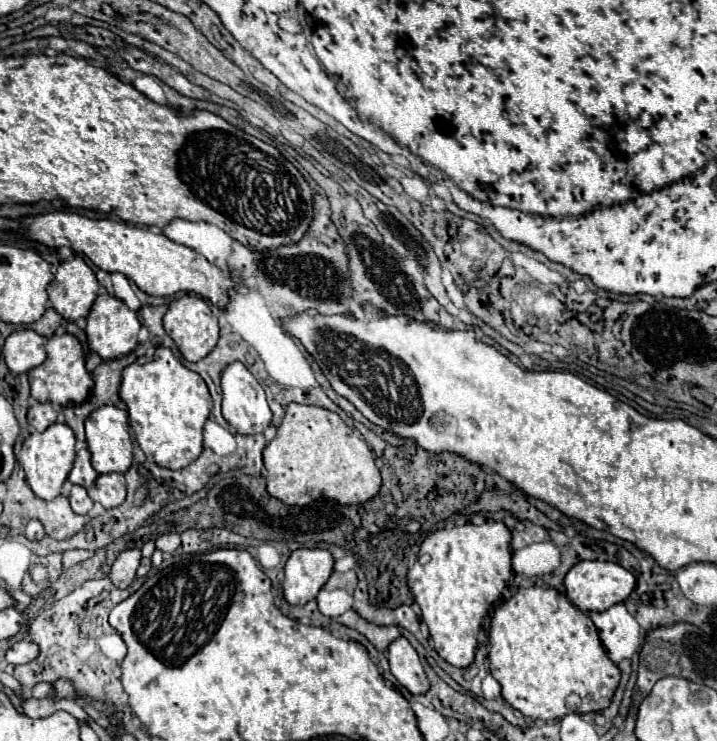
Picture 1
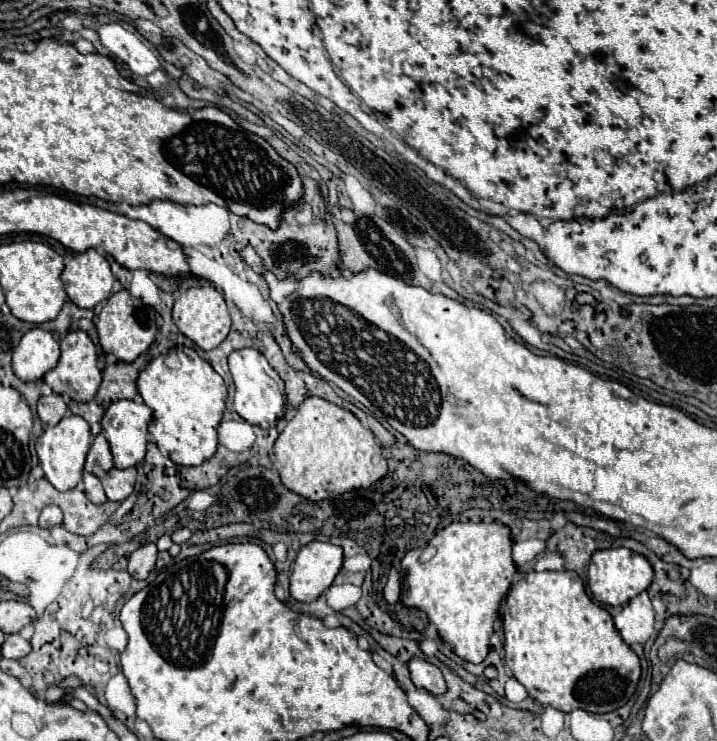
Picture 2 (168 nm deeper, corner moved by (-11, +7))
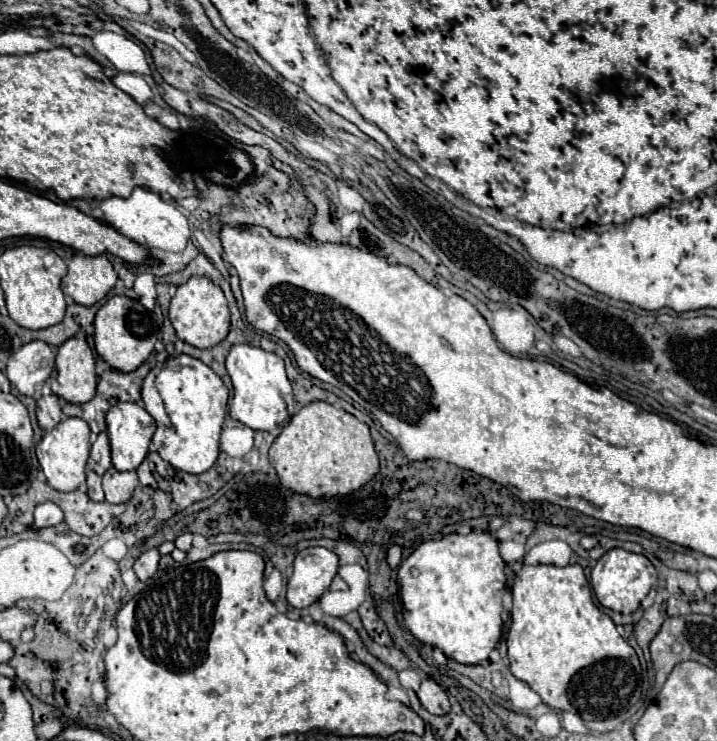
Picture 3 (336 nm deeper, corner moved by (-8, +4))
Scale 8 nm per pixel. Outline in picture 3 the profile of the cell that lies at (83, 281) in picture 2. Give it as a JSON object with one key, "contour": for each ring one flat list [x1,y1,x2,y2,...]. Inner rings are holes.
{"contour":[[76,253,62,279,62,291,80,305,94,305,108,295,116,279,118,275,106,255,90,257]]}

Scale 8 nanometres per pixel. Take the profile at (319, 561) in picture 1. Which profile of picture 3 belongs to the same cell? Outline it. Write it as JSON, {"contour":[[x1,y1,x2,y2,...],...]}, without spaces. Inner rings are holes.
{"contour":[[308,547,294,559,294,571,288,579,288,603,292,607,310,607,330,587,338,571,338,555,324,547]]}

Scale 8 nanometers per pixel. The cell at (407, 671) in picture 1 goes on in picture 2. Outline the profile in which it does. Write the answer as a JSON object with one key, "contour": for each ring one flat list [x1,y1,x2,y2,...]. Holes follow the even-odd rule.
{"contour":[[411,658,409,660,409,672,411,672,411,682,417,688,425,688,431,694,443,694,445,692,443,674,435,664,431,664,423,658]]}

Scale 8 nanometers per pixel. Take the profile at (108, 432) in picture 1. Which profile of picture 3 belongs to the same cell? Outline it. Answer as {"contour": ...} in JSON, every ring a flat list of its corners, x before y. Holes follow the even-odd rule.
{"contour":[[116,403,106,415,112,463,120,471,134,471,148,455,156,421,136,403]]}

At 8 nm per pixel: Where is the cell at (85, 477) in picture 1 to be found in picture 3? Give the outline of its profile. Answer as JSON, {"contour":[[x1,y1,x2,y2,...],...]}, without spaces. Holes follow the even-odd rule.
{"contour":[[102,431,102,433,96,437,96,441,92,443,88,467,94,469,98,475,104,475,104,473,112,467,112,459,110,459,110,443,108,443,106,431]]}

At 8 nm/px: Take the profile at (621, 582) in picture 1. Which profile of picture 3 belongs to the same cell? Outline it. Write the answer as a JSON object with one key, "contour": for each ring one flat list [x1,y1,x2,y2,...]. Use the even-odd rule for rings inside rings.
{"contour":[[610,549,608,553,604,553,596,561,592,575,590,575,590,583,592,583,592,589,596,593,596,599,604,607,618,611,618,613,634,613,640,607,642,599,656,585,656,579,658,579,656,569,644,555,630,553,624,549]]}

